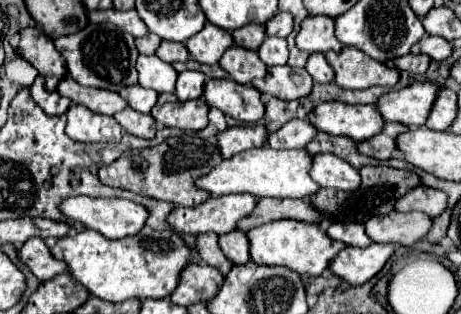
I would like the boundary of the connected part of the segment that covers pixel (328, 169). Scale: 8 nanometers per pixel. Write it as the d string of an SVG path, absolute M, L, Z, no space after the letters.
M316 154L310 176L322 188L334 188L344 192L358 190L360 184L360 172L346 160L334 158L334 154Z

